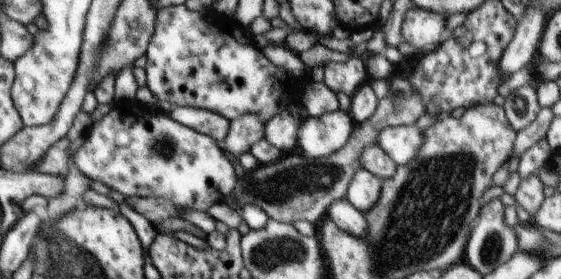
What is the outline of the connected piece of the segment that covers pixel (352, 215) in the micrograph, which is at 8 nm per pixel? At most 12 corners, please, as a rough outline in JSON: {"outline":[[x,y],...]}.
{"outline":[[346,198],[327,216],[351,236],[367,236],[368,222]]}

